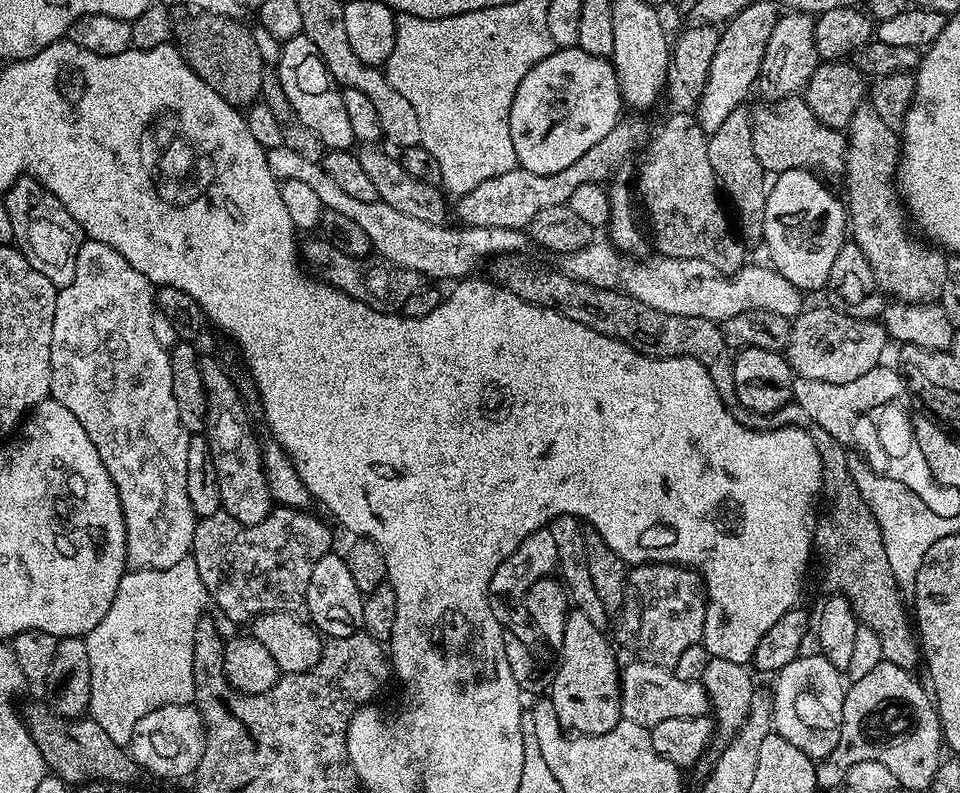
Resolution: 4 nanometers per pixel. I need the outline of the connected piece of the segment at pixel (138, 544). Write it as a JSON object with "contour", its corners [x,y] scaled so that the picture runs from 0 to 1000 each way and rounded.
{"contour":[[[89,301],[81,315],[81,335],[77,340],[77,356],[73,361],[61,364],[58,369],[56,386],[56,421],[52,426],[52,499],[53,503],[65,507],[81,532],[85,532],[85,542],[94,547],[94,557],[98,557],[98,567],[102,567],[102,578],[110,588],[119,613],[123,618],[123,628],[127,633],[127,648],[131,658],[131,694],[133,711],[139,718],[176,716],[185,709],[197,705],[202,668],[206,652],[202,638],[198,638],[198,623],[194,618],[194,567],[196,566],[197,546],[190,537],[190,527],[185,527],[185,507],[181,507],[181,477],[177,472],[176,440],[170,439],[160,421],[160,359],[153,353],[123,315],[110,310],[110,305],[98,305]]]}

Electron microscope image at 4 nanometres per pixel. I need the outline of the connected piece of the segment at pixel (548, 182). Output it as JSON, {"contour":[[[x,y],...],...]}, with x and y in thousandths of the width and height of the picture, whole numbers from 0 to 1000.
{"contour":[[[654,144],[646,155],[626,174],[620,184],[615,184],[610,194],[605,194],[597,207],[581,214],[581,219],[556,219],[544,209],[531,214],[527,219],[519,219],[519,224],[506,224],[499,235],[494,235],[490,245],[478,248],[474,253],[475,272],[480,284],[489,288],[518,288],[519,290],[543,290],[553,284],[556,270],[570,265],[573,260],[585,260],[592,256],[594,245],[602,240],[602,235],[611,232],[628,233],[642,214],[642,211],[657,194],[667,177],[666,145]]]}

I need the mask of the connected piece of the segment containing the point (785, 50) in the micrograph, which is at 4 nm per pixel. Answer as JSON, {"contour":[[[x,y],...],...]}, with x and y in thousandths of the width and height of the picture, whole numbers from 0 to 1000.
{"contour":[[[818,14],[809,19],[808,32],[802,38],[802,53],[798,53],[790,102],[790,116],[796,120],[797,127],[817,126],[836,117],[852,79],[848,58],[849,32],[849,24],[840,16]]]}

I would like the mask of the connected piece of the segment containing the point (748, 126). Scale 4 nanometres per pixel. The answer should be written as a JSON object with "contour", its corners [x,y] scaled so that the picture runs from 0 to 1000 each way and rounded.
{"contour":[[[774,135],[767,136],[765,144],[759,144],[756,154],[752,154],[752,159],[748,159],[748,164],[744,164],[738,172],[738,193],[740,194],[740,209],[744,209],[744,219],[760,262],[760,256],[763,256],[761,266],[765,269],[765,282],[769,289],[770,301],[780,314],[788,311],[791,314],[796,305],[798,250],[801,233],[798,227],[796,232],[797,214],[785,195],[783,148],[778,140],[776,142],[775,140]]]}

